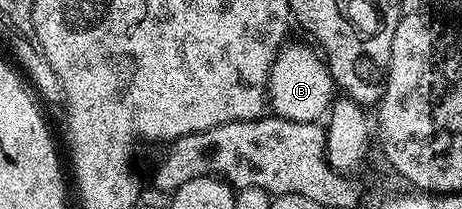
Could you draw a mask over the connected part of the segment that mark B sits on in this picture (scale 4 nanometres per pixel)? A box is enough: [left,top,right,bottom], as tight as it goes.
[267,40,335,122]

